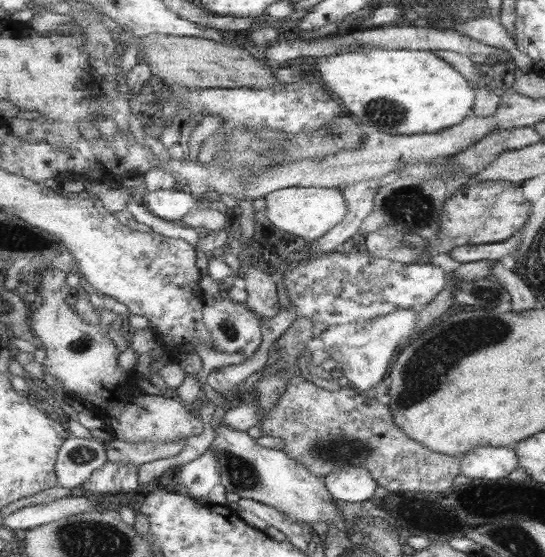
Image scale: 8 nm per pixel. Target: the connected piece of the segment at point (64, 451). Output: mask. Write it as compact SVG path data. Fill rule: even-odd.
M69 436L58 454L56 474L59 485L80 489L93 472L108 461L107 445L92 437Z

